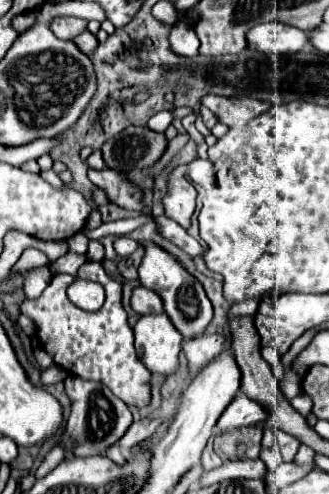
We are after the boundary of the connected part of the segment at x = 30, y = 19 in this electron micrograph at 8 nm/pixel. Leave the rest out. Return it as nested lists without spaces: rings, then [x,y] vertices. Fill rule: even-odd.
[[[21,13],[21,15],[15,15],[11,19],[11,27],[17,31],[17,33],[25,33],[27,29],[31,29],[35,25],[35,15],[33,13]]]

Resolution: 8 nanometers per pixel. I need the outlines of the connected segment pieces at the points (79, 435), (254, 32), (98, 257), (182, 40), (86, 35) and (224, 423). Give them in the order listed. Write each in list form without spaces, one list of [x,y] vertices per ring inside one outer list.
[[[69,375],[65,379],[65,391],[71,397],[71,417],[67,421],[67,433],[75,437],[75,453],[73,457],[93,457],[93,455],[105,455],[105,451],[119,443],[119,439],[125,435],[129,425],[133,423],[133,415],[129,407],[117,399],[111,389],[107,389],[101,383],[85,381],[81,377]]]
[[[259,23],[247,33],[247,47],[261,53],[297,53],[307,45],[307,33],[285,23]]]
[[[91,240],[86,253],[87,259],[92,261],[102,261],[104,259],[104,247],[98,240]]]
[[[179,21],[173,25],[173,31],[171,31],[171,49],[177,53],[177,55],[187,55],[187,57],[193,57],[199,53],[199,39],[193,31],[191,25]]]
[[[89,31],[79,33],[79,37],[75,37],[73,43],[75,43],[83,53],[91,53],[91,49],[97,47],[97,39],[95,39],[95,35],[89,33]]]
[[[237,393],[235,399],[229,403],[229,407],[219,417],[217,429],[219,431],[231,431],[237,427],[255,425],[259,421],[267,421],[267,413],[263,413],[263,405],[259,405],[257,401],[251,401],[243,393]]]

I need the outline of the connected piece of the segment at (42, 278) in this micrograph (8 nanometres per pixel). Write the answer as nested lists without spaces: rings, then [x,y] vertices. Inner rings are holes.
[[[43,267],[43,269],[39,269],[39,271],[25,273],[23,277],[25,277],[25,287],[23,287],[23,291],[25,291],[27,299],[37,299],[37,297],[43,293],[43,289],[49,285],[49,281],[51,281],[51,271],[49,271],[49,267]]]

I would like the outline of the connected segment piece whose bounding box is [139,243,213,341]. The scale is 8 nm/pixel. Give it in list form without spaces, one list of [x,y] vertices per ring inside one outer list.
[[[151,243],[145,245],[145,257],[139,267],[139,281],[143,287],[155,291],[163,299],[163,309],[167,317],[171,319],[171,323],[175,325],[175,329],[183,335],[183,341],[199,337],[205,331],[205,327],[211,323],[213,307],[203,287],[161,247],[151,245]]]

